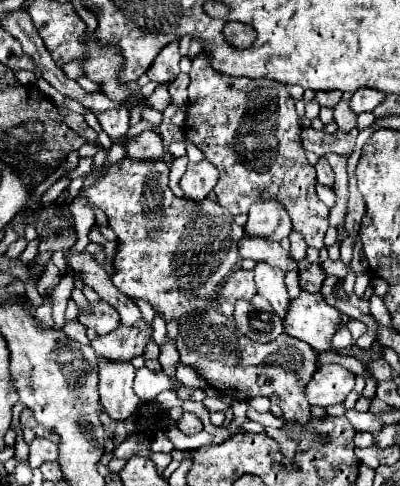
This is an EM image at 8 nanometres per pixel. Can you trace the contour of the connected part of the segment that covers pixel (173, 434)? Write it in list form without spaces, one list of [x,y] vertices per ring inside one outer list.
[[[169,426],[165,429],[164,434],[171,440],[175,449],[188,450],[197,449],[203,445],[210,444],[211,436],[205,430],[195,435],[185,435],[177,427]]]

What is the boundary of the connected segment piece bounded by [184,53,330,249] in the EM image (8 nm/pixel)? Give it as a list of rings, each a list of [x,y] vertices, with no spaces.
[[[200,53],[200,55],[192,61],[192,71],[190,71],[189,76],[190,84],[188,85],[188,95],[190,95],[190,101],[187,102],[184,137],[186,137],[192,145],[196,145],[196,147],[206,155],[206,159],[218,169],[220,177],[218,177],[218,183],[216,183],[216,187],[214,187],[214,193],[216,193],[216,197],[218,197],[218,203],[220,203],[224,209],[228,209],[232,215],[240,215],[240,213],[248,213],[250,205],[256,203],[256,201],[260,201],[260,199],[280,199],[280,201],[286,205],[286,209],[288,209],[288,213],[290,213],[290,217],[292,217],[294,231],[298,231],[298,233],[304,235],[308,247],[322,249],[322,247],[324,247],[324,233],[326,233],[326,229],[328,229],[328,213],[330,213],[330,209],[318,199],[318,195],[316,195],[316,191],[314,191],[314,187],[316,187],[316,175],[314,175],[314,167],[308,163],[306,151],[304,151],[304,147],[302,147],[302,139],[300,139],[302,127],[300,127],[300,123],[298,123],[298,115],[296,115],[296,109],[294,109],[294,99],[290,97],[288,87],[284,87],[284,85],[280,85],[280,83],[276,83],[276,81],[270,81],[270,79],[264,79],[264,85],[262,85],[262,87],[258,87],[258,89],[248,89],[248,79],[244,79],[244,77],[236,79],[236,77],[228,77],[228,75],[220,75],[218,71],[212,71],[208,59],[204,59],[204,53]]]

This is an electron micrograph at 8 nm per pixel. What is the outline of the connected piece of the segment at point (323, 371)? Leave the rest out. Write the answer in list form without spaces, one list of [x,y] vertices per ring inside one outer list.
[[[320,365],[306,385],[306,397],[310,405],[338,405],[344,403],[354,389],[354,373],[340,365]]]

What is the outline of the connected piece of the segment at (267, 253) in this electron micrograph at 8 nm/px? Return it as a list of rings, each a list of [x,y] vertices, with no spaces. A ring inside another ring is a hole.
[[[244,233],[238,245],[240,257],[248,257],[254,261],[266,261],[270,265],[286,267],[286,251],[280,247],[280,243],[270,241],[270,239],[260,239],[260,237],[250,237]]]

